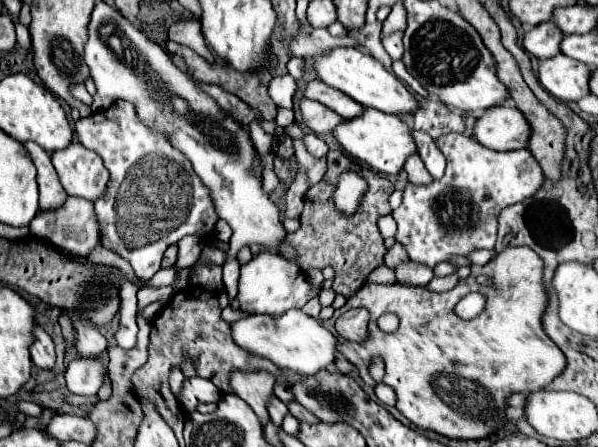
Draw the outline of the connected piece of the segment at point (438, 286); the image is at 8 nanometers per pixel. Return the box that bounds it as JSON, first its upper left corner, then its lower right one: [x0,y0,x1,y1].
[426,275,458,293]

